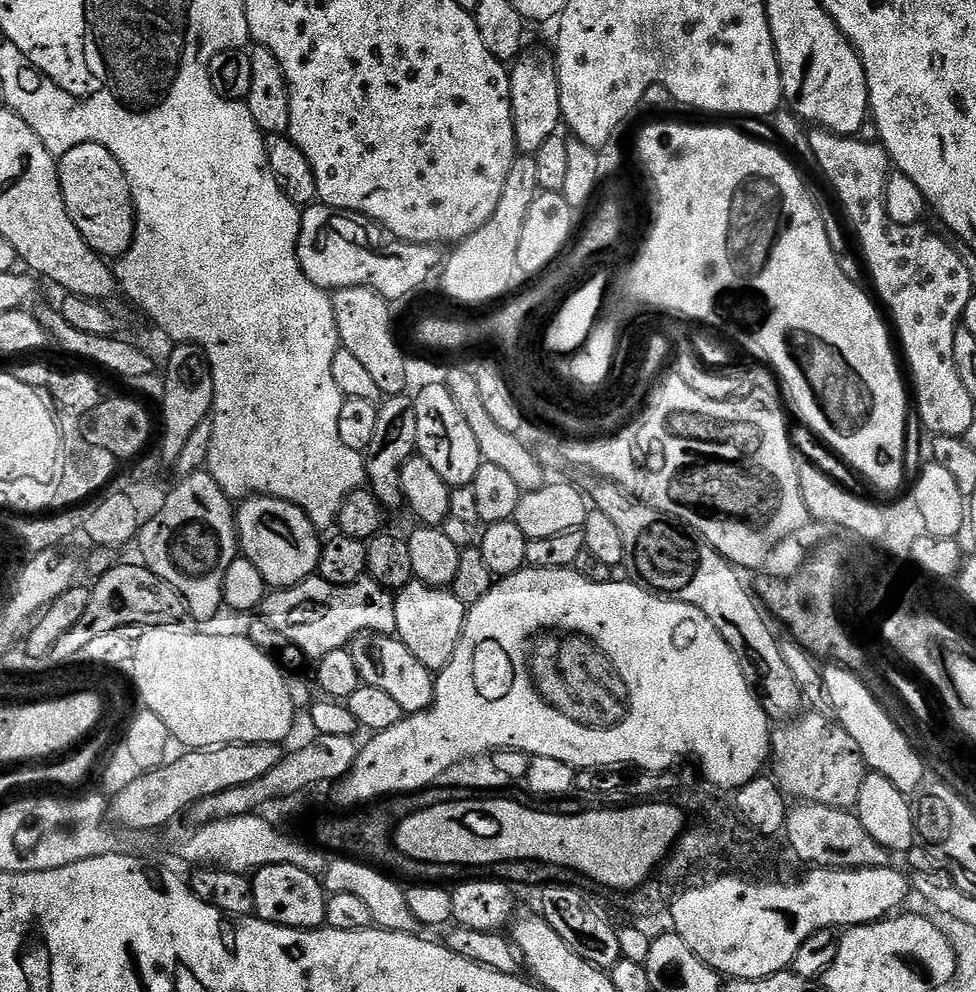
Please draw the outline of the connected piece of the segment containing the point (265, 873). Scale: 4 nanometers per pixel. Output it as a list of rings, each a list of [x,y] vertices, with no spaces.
[[[271,864],[259,868],[251,877],[251,882],[256,907],[255,915],[259,919],[283,928],[311,930],[325,927],[329,893],[325,892],[320,876],[310,874],[306,870],[298,870],[298,866]]]

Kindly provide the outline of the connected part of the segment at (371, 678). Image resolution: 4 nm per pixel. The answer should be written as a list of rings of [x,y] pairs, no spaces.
[[[367,632],[352,641],[350,651],[363,683],[378,686],[378,690],[390,694],[390,698],[398,702],[405,714],[428,711],[436,696],[434,673],[422,666],[422,662],[418,662],[418,658],[414,658],[414,654],[410,654],[410,650],[406,650],[406,646],[395,635],[382,636],[377,632]]]

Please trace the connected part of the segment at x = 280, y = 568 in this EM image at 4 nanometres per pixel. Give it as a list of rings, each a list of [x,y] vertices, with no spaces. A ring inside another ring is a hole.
[[[250,496],[239,501],[234,515],[239,551],[254,562],[269,589],[292,588],[319,569],[322,536],[298,506],[273,496]]]

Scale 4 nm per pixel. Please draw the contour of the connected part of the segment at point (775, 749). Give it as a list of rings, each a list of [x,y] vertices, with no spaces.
[[[812,710],[809,716],[801,714],[781,723],[773,731],[770,768],[773,768],[771,771],[774,773],[774,779],[789,797],[797,796],[795,798],[797,801],[845,810],[855,809],[858,798],[862,794],[862,782],[866,775],[866,765],[858,750],[858,742],[854,742],[854,738],[850,738],[848,731],[835,719],[827,720],[816,712],[819,711]]]

